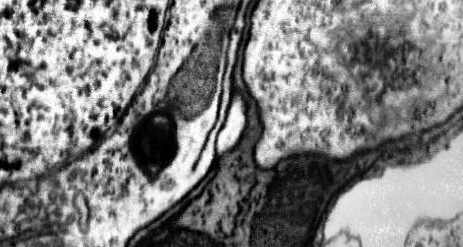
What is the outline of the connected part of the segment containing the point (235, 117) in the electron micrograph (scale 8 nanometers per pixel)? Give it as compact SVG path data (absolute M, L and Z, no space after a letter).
M234 95L230 109L228 109L228 117L226 123L222 127L222 131L218 133L218 141L216 141L216 153L224 155L226 151L230 151L242 137L242 131L246 127L246 101L242 99L242 95Z

